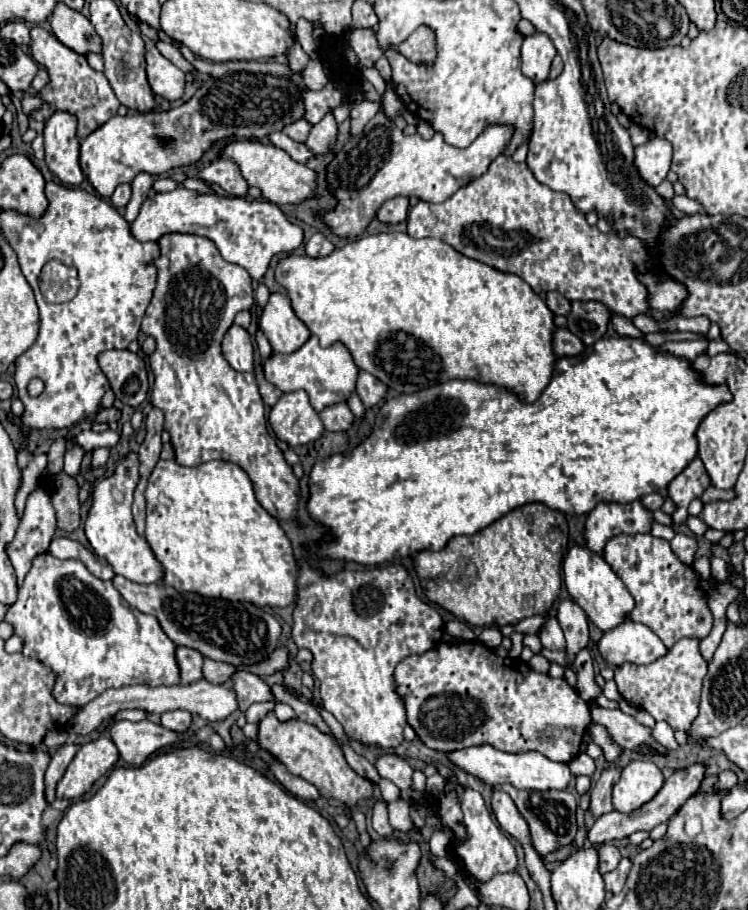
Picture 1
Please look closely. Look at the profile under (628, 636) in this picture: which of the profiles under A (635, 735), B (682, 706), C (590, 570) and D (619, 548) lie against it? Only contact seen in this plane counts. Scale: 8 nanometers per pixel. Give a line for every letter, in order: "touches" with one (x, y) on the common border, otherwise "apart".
A: apart
B: touches (641, 663)
C: touches (615, 626)
D: touches (650, 630)

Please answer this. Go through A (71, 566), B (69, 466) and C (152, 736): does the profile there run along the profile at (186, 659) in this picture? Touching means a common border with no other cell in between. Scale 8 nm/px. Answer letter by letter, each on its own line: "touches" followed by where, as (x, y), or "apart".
A: touches (177, 664)
B: apart
C: apart

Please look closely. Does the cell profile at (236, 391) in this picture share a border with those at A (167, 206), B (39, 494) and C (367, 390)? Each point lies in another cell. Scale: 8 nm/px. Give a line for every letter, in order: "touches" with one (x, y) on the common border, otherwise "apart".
A: touches (214, 244)
B: apart
C: apart

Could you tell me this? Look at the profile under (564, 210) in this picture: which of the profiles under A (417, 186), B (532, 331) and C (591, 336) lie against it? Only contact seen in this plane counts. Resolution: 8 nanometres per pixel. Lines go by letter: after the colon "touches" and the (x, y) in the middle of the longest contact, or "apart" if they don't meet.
A: touches (461, 186)
B: touches (477, 260)
C: touches (595, 301)

